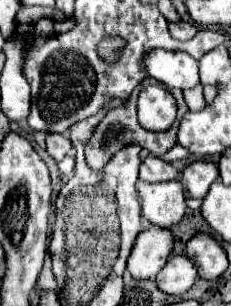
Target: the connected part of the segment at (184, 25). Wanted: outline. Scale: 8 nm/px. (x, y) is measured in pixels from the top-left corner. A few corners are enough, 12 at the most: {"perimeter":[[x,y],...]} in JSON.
{"perimeter":[[192,22],[170,24],[170,34],[176,40],[188,40],[198,34]]}

